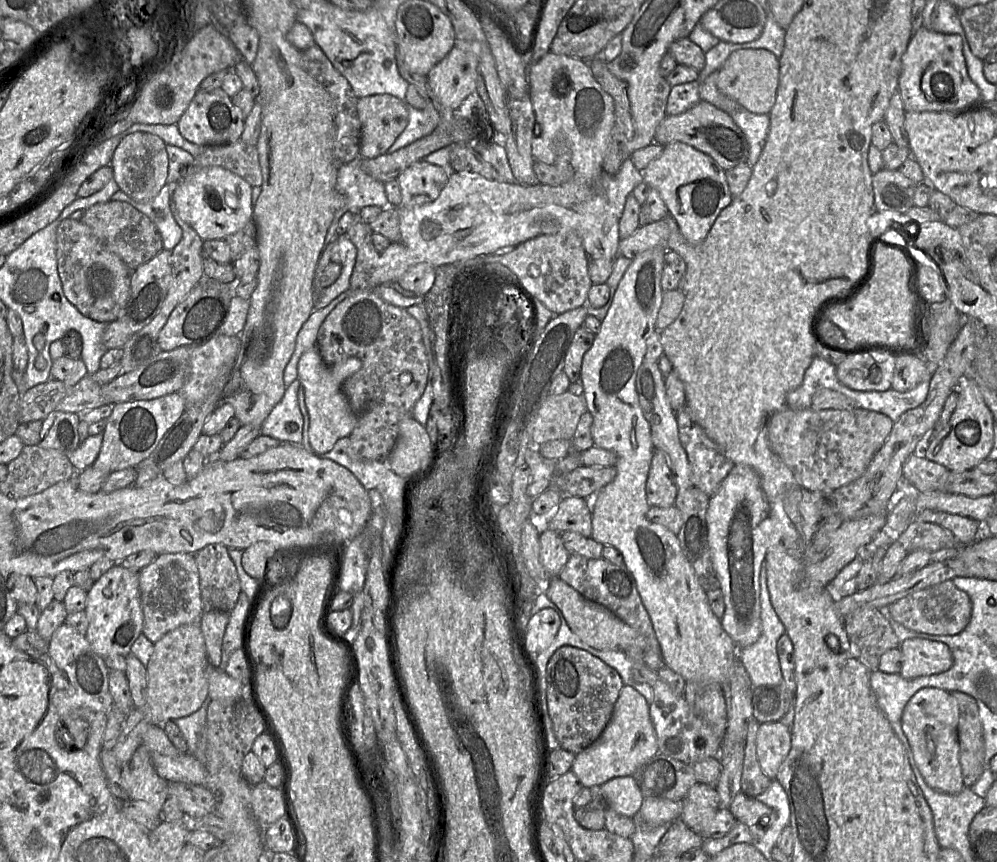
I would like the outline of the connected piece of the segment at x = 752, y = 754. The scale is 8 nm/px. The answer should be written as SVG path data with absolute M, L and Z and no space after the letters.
M751 719L747 724L741 775L741 791L754 798L763 793L771 782L771 779L764 773L758 761L756 747L758 726L759 722L754 719Z

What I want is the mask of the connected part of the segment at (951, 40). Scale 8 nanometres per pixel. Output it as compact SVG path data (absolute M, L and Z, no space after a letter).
M923 26L914 32L901 58L897 90L906 112L953 112L981 100L980 89L967 72L960 36L933 32Z

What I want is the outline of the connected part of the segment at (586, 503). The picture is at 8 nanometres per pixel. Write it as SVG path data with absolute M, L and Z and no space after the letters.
M579 496L562 497L548 517L531 512L529 519L539 534L549 528L558 533L572 531L584 537L592 536L592 499Z

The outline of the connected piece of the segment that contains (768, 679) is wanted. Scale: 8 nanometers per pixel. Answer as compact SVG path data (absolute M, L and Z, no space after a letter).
M765 561L760 574L760 605L762 631L759 639L750 646L738 649L738 659L744 665L753 687L779 685L783 679L777 642L786 632L771 603Z

